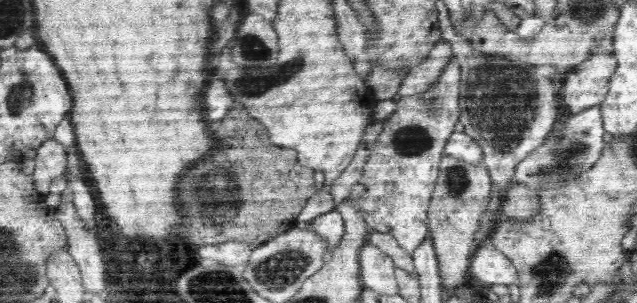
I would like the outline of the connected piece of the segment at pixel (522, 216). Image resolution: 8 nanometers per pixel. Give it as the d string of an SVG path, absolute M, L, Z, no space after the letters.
M516 182L507 188L499 211L515 220L530 220L538 214L541 200L536 190Z

